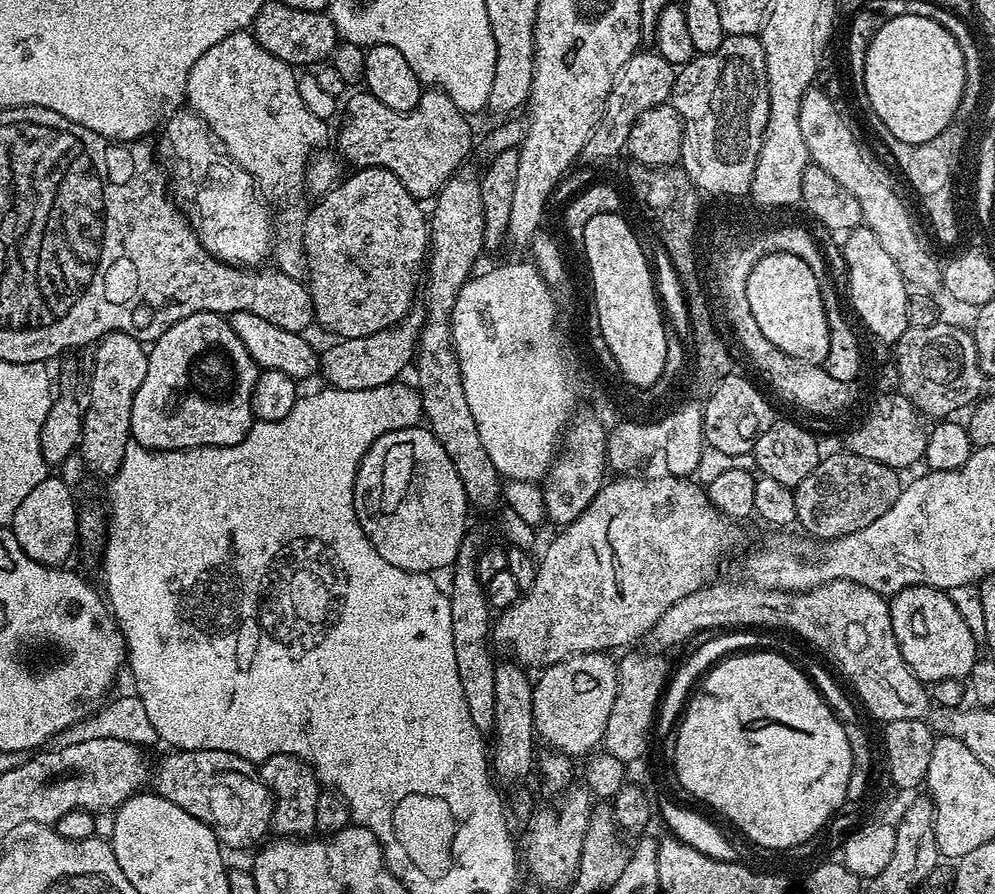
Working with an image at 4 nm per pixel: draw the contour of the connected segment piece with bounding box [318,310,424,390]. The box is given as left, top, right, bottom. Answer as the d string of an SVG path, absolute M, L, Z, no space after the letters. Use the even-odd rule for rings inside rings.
M413 310L402 317L393 328L383 328L372 336L362 338L350 338L349 340L337 339L336 344L329 346L325 352L321 351L318 356L318 372L324 375L323 383L330 388L338 390L370 390L374 386L386 386L401 379L400 371L413 363L416 349L420 343L420 331L424 325L424 312Z

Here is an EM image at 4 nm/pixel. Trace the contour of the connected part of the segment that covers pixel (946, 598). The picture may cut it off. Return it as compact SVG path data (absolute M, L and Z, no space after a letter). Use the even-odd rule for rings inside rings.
M909 584L891 597L889 612L902 658L918 679L923 682L942 678L963 681L972 673L978 658L978 642L974 634L970 634L970 626L962 622L962 614L954 610L954 602L947 591Z

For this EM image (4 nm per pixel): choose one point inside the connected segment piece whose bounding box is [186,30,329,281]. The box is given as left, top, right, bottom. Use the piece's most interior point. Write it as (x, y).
(249, 100)

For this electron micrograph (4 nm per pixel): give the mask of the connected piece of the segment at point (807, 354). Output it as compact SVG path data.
M769 252L750 270L746 296L758 328L774 346L802 362L823 365L829 350L830 330L818 278L814 278L806 262L794 254Z

